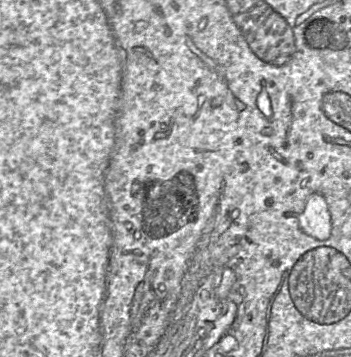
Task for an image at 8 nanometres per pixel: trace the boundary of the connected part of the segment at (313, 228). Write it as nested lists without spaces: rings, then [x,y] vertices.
[[[310,197],[299,215],[302,231],[317,239],[326,240],[331,235],[332,223],[328,205],[322,198]]]

